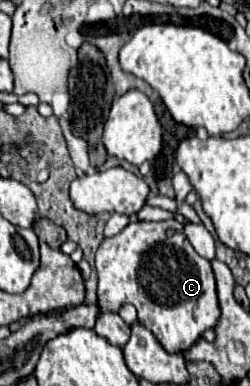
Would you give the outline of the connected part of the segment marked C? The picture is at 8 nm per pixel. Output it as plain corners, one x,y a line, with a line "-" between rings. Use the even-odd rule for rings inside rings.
175,218
165,222
129,222
119,234
101,242
95,254
95,266
99,274
99,306
105,306
105,310
109,312
117,312
121,304
131,302
137,308
139,322
147,330
151,330
157,342
171,354
189,350
207,328
213,328
219,322
221,308
217,300
211,262
207,258
201,258
193,250
191,242
185,236
183,224
-
167,230
173,230
173,236
167,236

